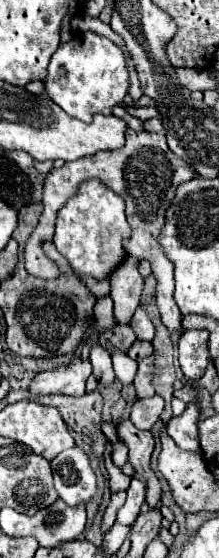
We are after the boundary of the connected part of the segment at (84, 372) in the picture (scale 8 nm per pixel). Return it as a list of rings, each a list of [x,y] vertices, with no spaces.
[[[77,359],[71,361],[69,365],[55,369],[55,371],[45,371],[39,373],[31,385],[29,393],[31,397],[41,397],[41,395],[85,395],[85,381],[91,375],[91,363]]]

